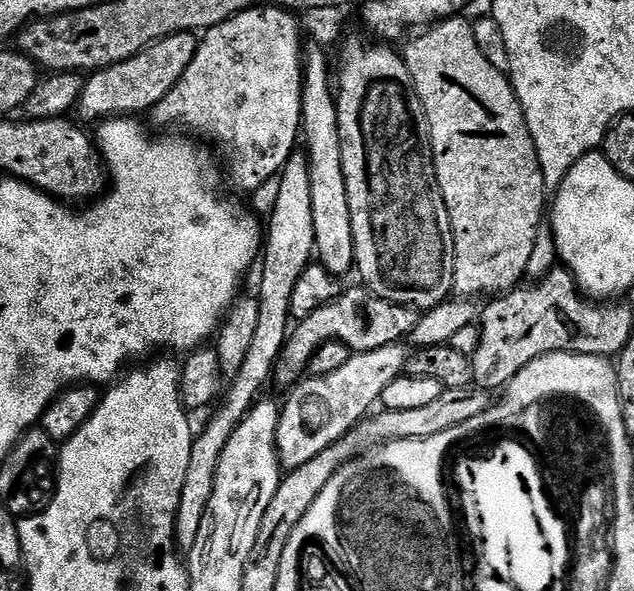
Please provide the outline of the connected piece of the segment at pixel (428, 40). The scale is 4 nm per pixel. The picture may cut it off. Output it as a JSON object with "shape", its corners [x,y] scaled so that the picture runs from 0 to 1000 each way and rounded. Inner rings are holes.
{"shape":[[[730,27],[697,32],[678,47],[669,49],[662,64],[655,64],[639,83],[639,103],[642,118],[648,125],[648,142],[653,164],[661,164],[667,178],[667,193],[674,198],[674,227],[680,232],[677,240],[677,267],[683,276],[686,289],[686,308],[699,333],[702,352],[708,359],[711,374],[711,415],[718,426],[718,445],[715,447],[715,491],[719,499],[748,506],[749,497],[768,497],[767,501],[787,501],[801,491],[814,489],[826,475],[830,450],[834,447],[834,433],[841,433],[841,420],[853,394],[853,384],[860,376],[860,349],[856,355],[856,286],[850,276],[850,266],[841,244],[841,230],[831,215],[828,190],[812,161],[812,151],[806,147],[804,130],[795,120],[778,115],[771,102],[765,102],[765,88],[752,81],[749,66],[749,46],[741,36],[735,37]]]}

